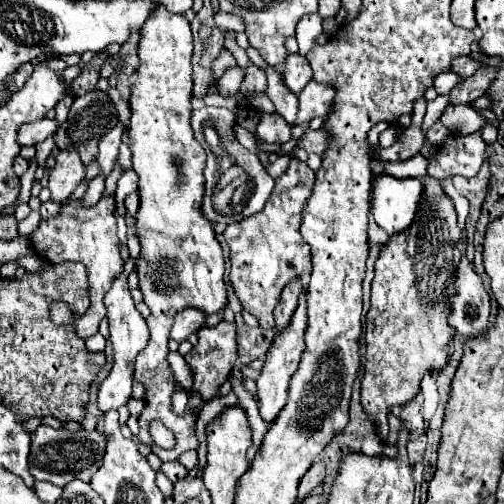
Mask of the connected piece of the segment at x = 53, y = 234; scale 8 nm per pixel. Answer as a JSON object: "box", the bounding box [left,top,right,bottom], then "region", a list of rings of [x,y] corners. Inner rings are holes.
{"box":[29,197,123,339],"region":[[[101,197],[95,207],[85,207],[81,201],[73,201],[61,209],[57,217],[41,221],[41,225],[29,235],[29,241],[35,253],[47,263],[65,263],[65,261],[79,261],[87,267],[87,281],[89,281],[89,309],[85,315],[74,317],[66,303],[53,301],[50,305],[51,320],[58,326],[75,324],[77,335],[87,339],[97,333],[101,319],[105,319],[105,305],[103,295],[109,289],[113,277],[123,271],[123,259],[119,255],[119,237],[117,237],[117,220],[115,215],[115,199]]]}

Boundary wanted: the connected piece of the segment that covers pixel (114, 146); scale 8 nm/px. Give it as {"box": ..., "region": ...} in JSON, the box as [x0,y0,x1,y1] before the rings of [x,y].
{"box":[97,125,123,175],"region":[[[117,125],[115,129],[111,129],[99,143],[99,153],[97,153],[97,163],[99,163],[99,171],[101,175],[109,175],[115,167],[115,159],[119,153],[119,145],[121,145],[121,135],[123,135],[123,127]]]}

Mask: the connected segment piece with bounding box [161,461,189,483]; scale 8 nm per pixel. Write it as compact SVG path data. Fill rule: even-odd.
M173 461L173 463L163 463L163 465L161 465L161 471L163 471L163 473L165 473L165 475L167 475L173 483L175 483L177 479L183 479L183 477L189 473L189 471L187 471L187 469L179 463L179 461Z

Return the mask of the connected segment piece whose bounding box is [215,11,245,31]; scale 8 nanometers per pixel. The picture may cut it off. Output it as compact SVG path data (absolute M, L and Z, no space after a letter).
M217 11L215 17L223 17L225 23L227 23L227 29L233 29L233 31L243 31L245 29L245 23L241 23L241 17L233 17L231 13L221 13L221 11Z

